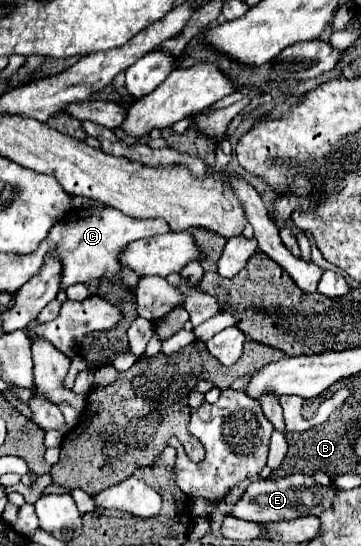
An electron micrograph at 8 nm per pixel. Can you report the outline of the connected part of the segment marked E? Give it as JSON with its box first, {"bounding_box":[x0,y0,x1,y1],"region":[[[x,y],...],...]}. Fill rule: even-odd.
{"bounding_box":[231,473,339,523],"region":[[[301,473],[279,477],[279,479],[259,479],[247,487],[243,497],[233,507],[231,515],[245,521],[259,521],[259,523],[291,521],[305,515],[321,515],[323,511],[333,507],[333,499],[337,497],[337,493],[339,489],[335,483],[325,487],[315,483],[311,475],[301,475]]]}

